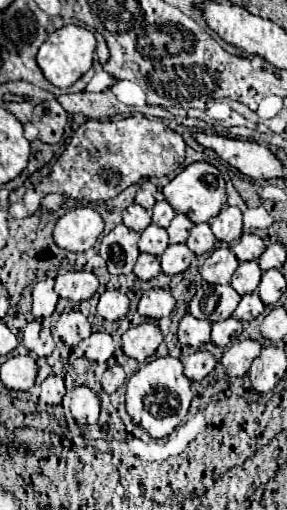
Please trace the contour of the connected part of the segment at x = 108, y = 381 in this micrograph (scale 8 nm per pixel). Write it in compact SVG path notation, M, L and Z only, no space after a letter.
M115 364L115 366L107 368L107 370L105 370L105 374L103 374L101 384L103 384L103 390L105 390L107 394L117 392L117 390L125 384L125 372L123 372L123 368L121 368L119 364Z

